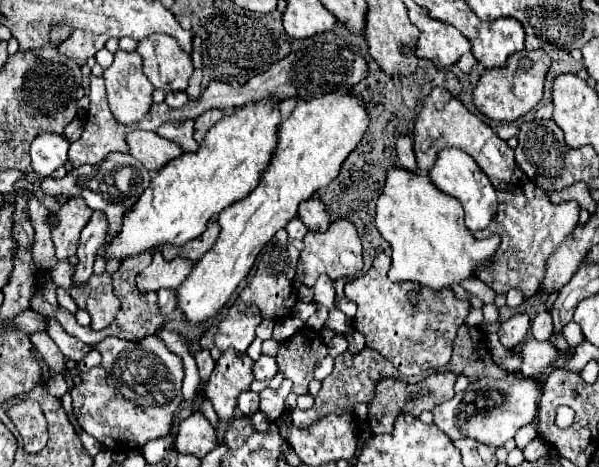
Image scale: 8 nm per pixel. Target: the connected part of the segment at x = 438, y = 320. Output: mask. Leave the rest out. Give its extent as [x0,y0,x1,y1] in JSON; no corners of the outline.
[346,254,472,376]

